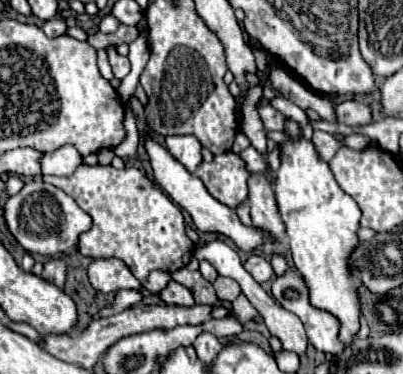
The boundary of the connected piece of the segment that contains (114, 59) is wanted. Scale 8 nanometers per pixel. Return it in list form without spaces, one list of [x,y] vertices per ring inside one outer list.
[[[108,47],[106,53],[108,53],[108,57],[110,57],[110,65],[112,65],[112,69],[114,69],[114,77],[116,77],[116,79],[124,79],[124,77],[130,73],[130,61],[128,61],[126,57],[118,55],[118,53],[116,53],[116,47]]]

